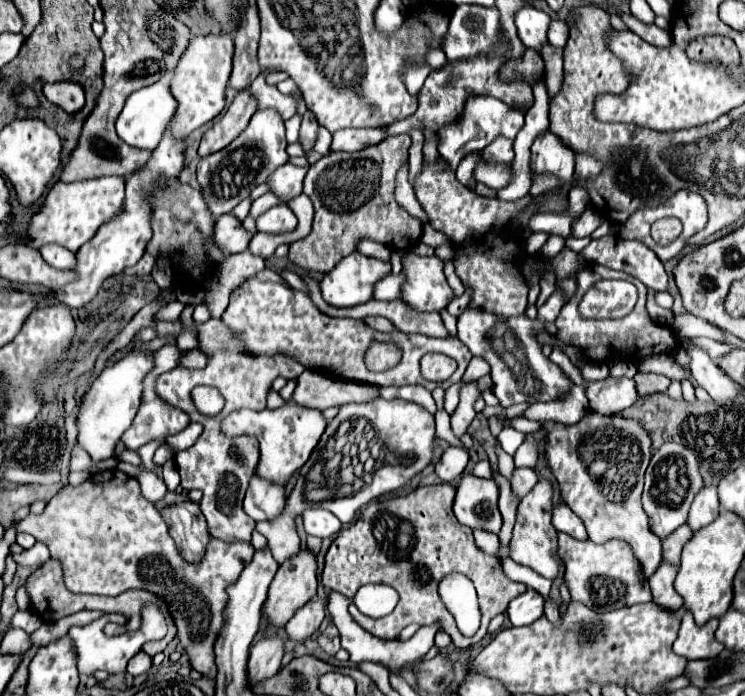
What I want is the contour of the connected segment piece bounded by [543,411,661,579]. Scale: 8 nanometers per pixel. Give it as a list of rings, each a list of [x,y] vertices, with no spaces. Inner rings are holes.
[[[589,411],[579,423],[575,425],[561,425],[561,423],[543,423],[543,427],[549,431],[549,441],[547,441],[547,461],[549,467],[553,471],[553,475],[559,481],[561,487],[561,495],[565,505],[577,515],[581,517],[581,521],[587,527],[589,539],[593,543],[605,543],[609,539],[623,539],[625,543],[629,543],[629,547],[633,549],[635,557],[641,563],[643,575],[645,579],[649,579],[657,567],[661,565],[661,539],[657,539],[657,535],[653,535],[649,531],[649,519],[641,507],[641,491],[643,491],[643,475],[645,469],[649,465],[651,459],[651,439],[649,433],[633,419],[623,419],[619,415],[597,415],[595,411]],[[597,459],[605,459],[609,469],[597,477],[595,473],[591,473],[591,465]]]

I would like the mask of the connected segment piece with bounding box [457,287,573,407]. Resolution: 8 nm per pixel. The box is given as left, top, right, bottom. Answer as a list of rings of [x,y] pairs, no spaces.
[[[555,287],[553,295],[539,307],[539,315],[531,321],[527,315],[519,315],[513,319],[497,319],[497,315],[489,315],[481,309],[466,308],[457,319],[457,337],[469,347],[469,351],[477,357],[483,357],[491,365],[493,393],[499,399],[501,407],[509,407],[513,403],[537,403],[537,401],[555,401],[569,393],[573,381],[541,355],[541,345],[535,341],[533,331],[543,329],[543,323],[555,321],[561,307],[565,305],[565,295],[559,287]]]

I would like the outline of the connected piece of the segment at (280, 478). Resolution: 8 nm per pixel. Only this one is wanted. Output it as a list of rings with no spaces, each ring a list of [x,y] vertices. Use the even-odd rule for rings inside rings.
[[[289,401],[275,411],[239,409],[239,411],[233,411],[231,415],[227,415],[221,423],[221,431],[227,436],[251,435],[259,439],[261,459],[257,465],[257,475],[261,475],[269,481],[281,483],[281,485],[285,485],[289,481],[289,477],[299,467],[305,465],[311,451],[319,443],[325,427],[327,427],[327,419],[323,417],[323,413],[319,409],[303,407],[303,405],[297,405],[295,401]]]

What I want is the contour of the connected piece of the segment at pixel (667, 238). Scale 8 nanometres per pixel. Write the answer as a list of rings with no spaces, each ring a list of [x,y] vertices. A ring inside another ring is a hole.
[[[677,217],[659,219],[659,221],[653,223],[653,229],[651,229],[653,239],[661,245],[671,243],[675,237],[679,237],[679,233],[681,233],[681,221]]]

